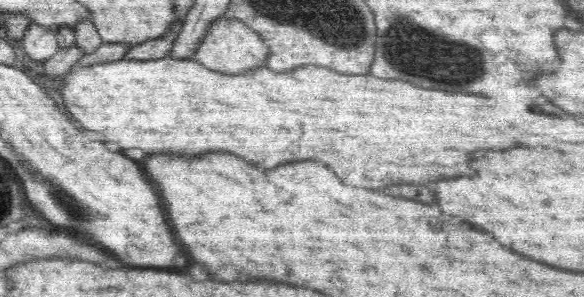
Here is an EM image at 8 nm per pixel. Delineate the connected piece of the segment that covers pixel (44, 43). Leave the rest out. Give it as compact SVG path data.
M31 23L26 29L21 41L21 46L24 48L25 53L32 58L32 60L44 62L51 56L54 56L56 51L60 49L56 32L36 23Z

